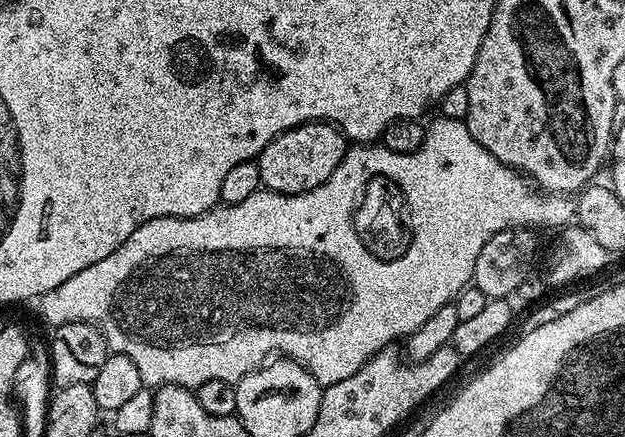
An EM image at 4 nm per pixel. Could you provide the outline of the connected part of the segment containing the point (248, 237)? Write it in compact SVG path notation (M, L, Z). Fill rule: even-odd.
M442 115L436 118L432 125L426 126L425 139L411 153L386 149L381 143L352 144L341 163L337 163L333 175L329 175L325 183L313 187L313 191L278 193L260 187L256 193L249 195L249 199L241 199L241 203L220 203L196 217L149 219L141 223L141 227L137 227L137 231L133 231L133 235L129 235L129 239L125 239L125 243L121 243L121 247L117 247L117 251L111 252L106 259L93 263L93 267L85 267L85 271L77 271L73 279L65 279L61 287L53 287L53 291L43 294L38 302L39 309L51 327L65 323L97 326L111 353L129 355L129 359L133 359L147 387L184 385L194 391L201 383L210 381L238 383L272 355L282 355L305 366L313 379L317 379L324 387L341 383L341 379L349 379L349 375L356 373L374 353L394 346L394 341L402 342L413 331L417 331L417 327L421 327L429 315L452 304L455 296L472 284L477 257L485 243L498 232L537 225L563 227L572 220L573 205L567 202L570 200L566 196L540 191L522 173L489 155L489 151L485 151L485 147L481 147L481 143L469 135L466 120Z

